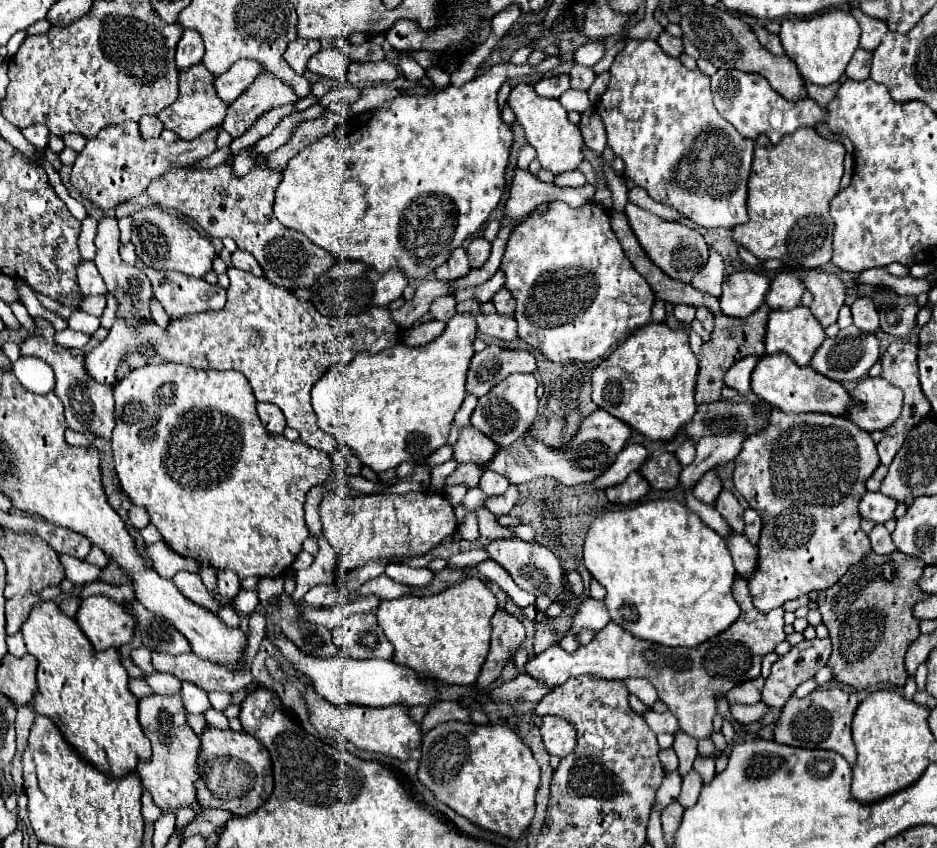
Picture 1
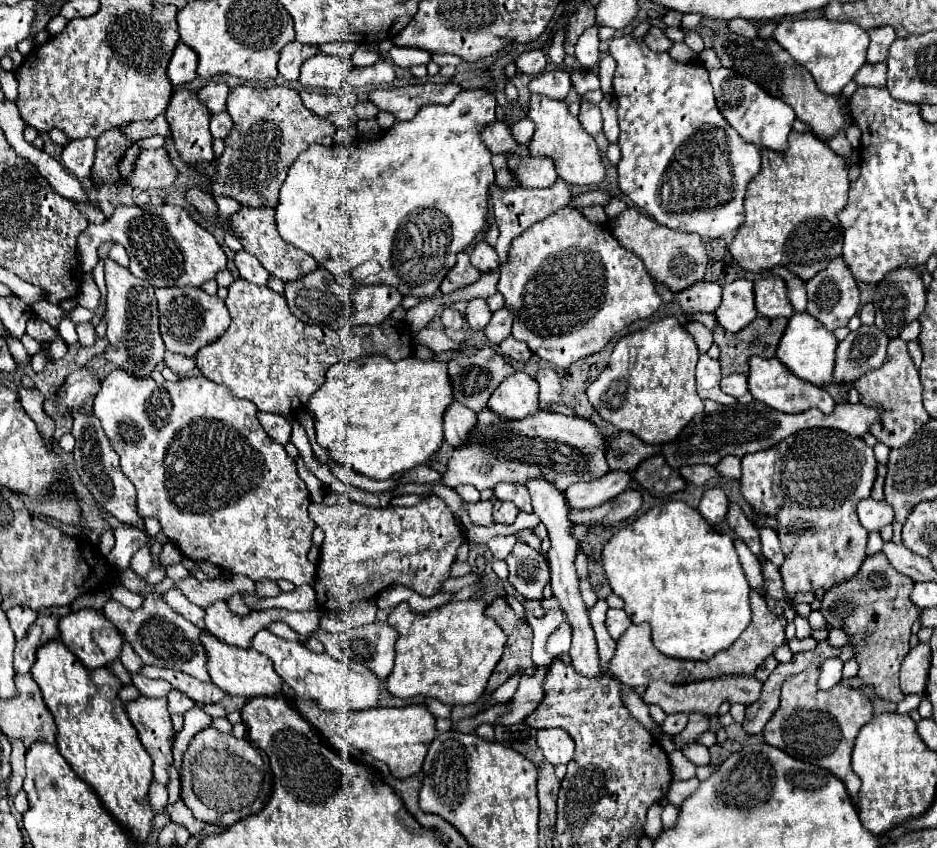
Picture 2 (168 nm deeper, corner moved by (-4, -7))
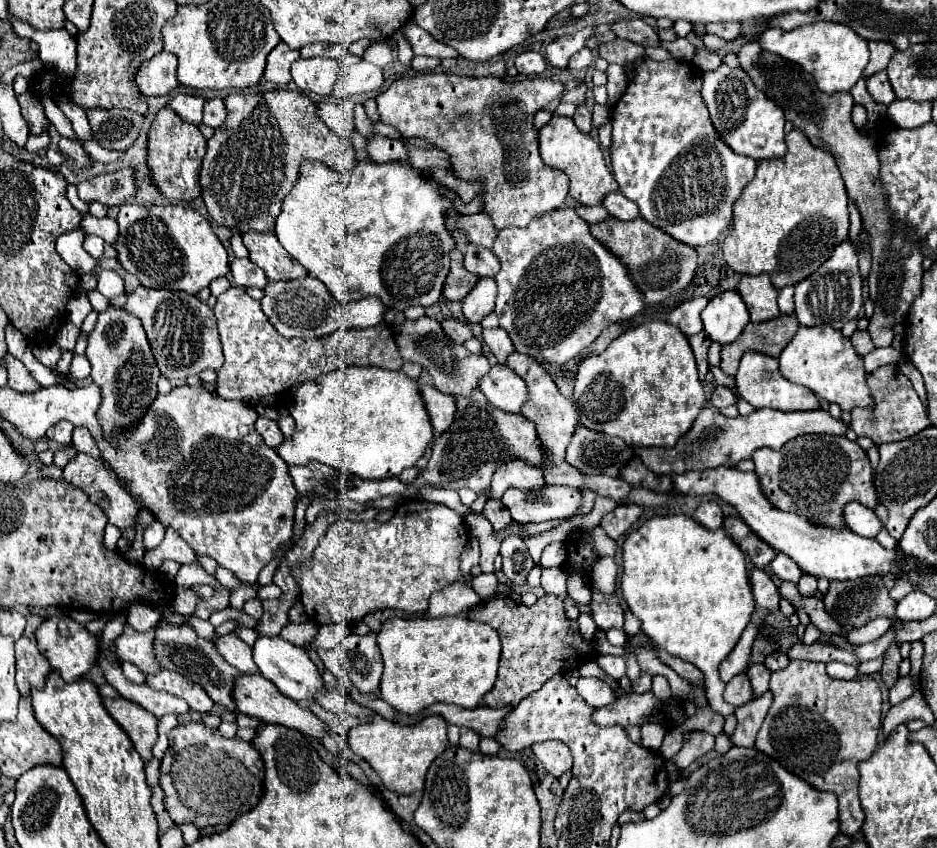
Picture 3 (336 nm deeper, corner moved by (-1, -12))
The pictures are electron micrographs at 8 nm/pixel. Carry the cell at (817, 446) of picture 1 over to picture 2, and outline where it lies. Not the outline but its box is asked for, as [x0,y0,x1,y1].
[740,429,876,601]

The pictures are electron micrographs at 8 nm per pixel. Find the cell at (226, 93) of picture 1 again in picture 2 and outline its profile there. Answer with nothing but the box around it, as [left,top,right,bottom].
[198,83,230,113]

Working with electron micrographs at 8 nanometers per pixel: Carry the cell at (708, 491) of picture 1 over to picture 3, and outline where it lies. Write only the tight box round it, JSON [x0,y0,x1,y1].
[693,502,723,530]

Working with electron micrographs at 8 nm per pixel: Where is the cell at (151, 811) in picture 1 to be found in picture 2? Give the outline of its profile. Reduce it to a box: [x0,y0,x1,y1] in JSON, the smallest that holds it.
[150,785,168,813]

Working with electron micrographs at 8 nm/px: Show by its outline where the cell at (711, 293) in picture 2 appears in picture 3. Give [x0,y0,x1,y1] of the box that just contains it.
[667,296,707,336]

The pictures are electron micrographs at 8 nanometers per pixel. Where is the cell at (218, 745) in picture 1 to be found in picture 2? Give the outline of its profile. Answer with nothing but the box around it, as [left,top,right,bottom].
[182,727,272,827]

